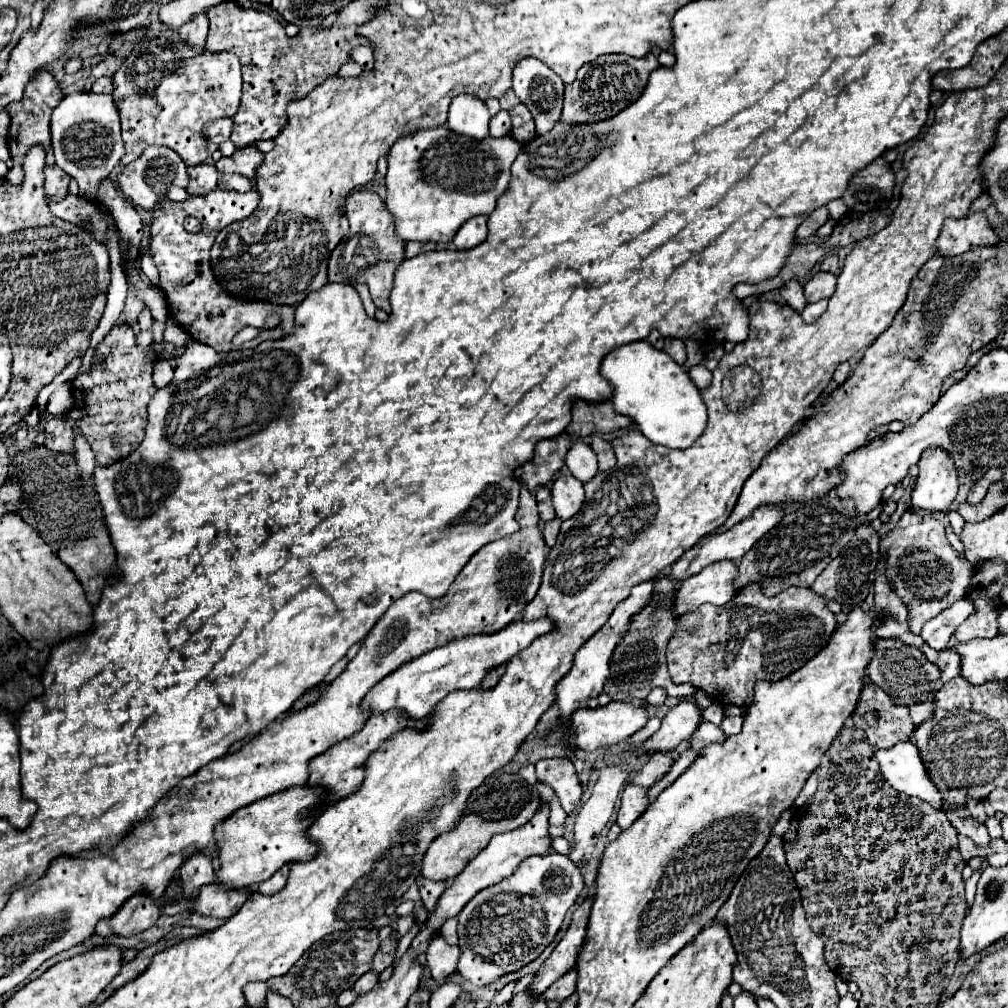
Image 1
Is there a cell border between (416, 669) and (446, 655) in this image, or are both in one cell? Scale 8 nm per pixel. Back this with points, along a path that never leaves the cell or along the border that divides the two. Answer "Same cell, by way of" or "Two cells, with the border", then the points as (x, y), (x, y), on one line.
Same cell, by way of (430, 663)

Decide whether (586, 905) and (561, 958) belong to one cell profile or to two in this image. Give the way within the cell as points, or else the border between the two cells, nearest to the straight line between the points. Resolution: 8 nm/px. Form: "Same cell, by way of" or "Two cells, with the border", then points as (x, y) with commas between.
Same cell, by way of (572, 932)

